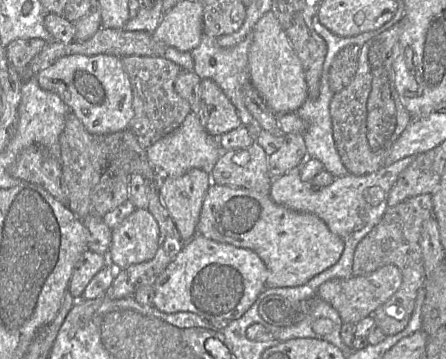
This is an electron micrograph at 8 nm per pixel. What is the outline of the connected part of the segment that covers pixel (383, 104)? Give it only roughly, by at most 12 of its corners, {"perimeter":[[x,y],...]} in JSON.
{"perimeter":[[401,21],[365,42],[330,101],[350,174],[384,167],[411,122],[394,82]]}

